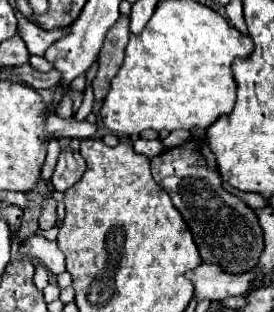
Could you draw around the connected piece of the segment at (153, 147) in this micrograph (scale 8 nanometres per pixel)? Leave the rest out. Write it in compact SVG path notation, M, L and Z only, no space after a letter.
M138 138L138 140L132 144L132 148L134 148L138 154L144 154L144 156L148 156L148 158L158 156L160 152L164 152L164 144L162 144L160 140L142 140L142 138Z

